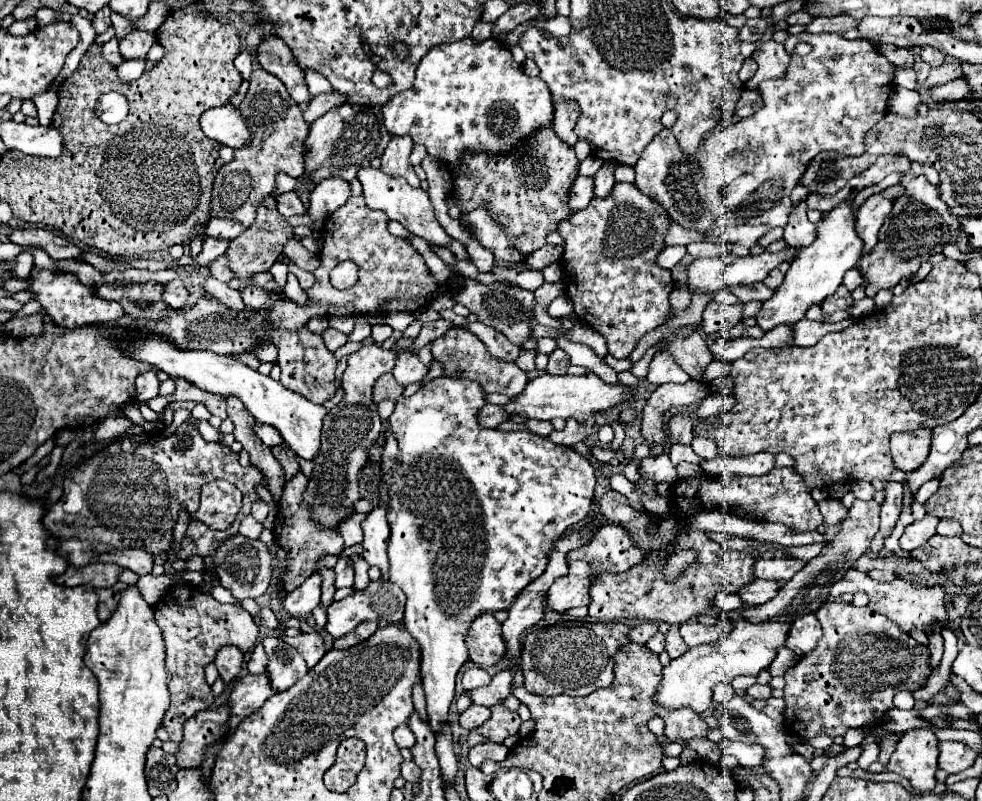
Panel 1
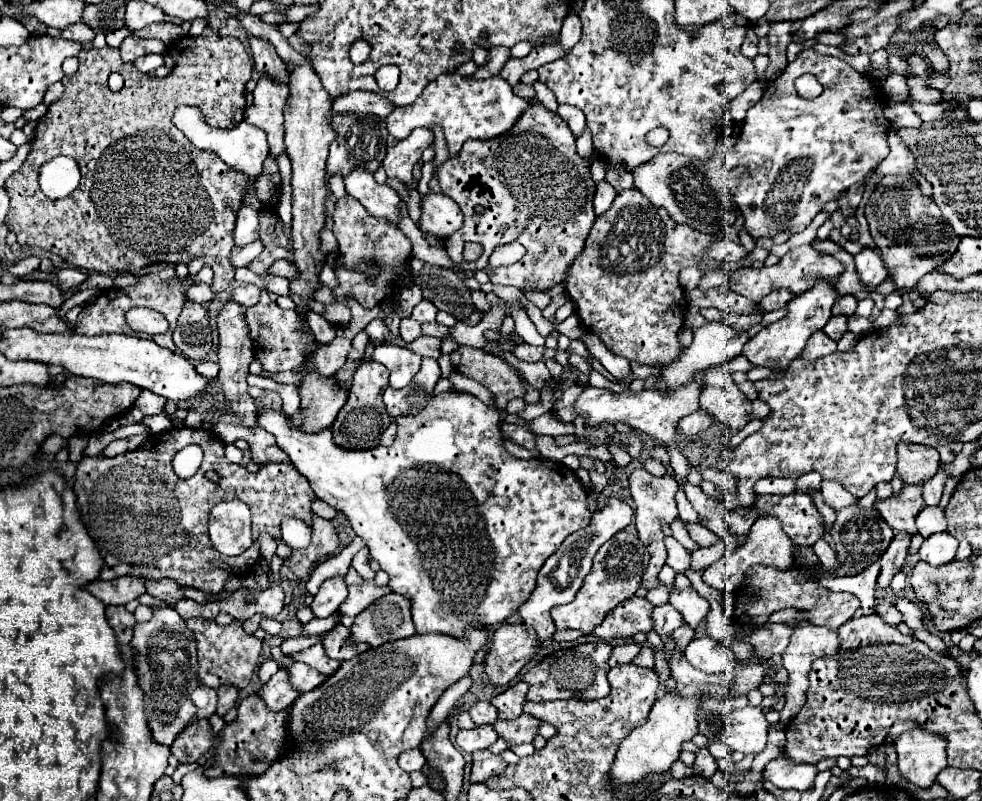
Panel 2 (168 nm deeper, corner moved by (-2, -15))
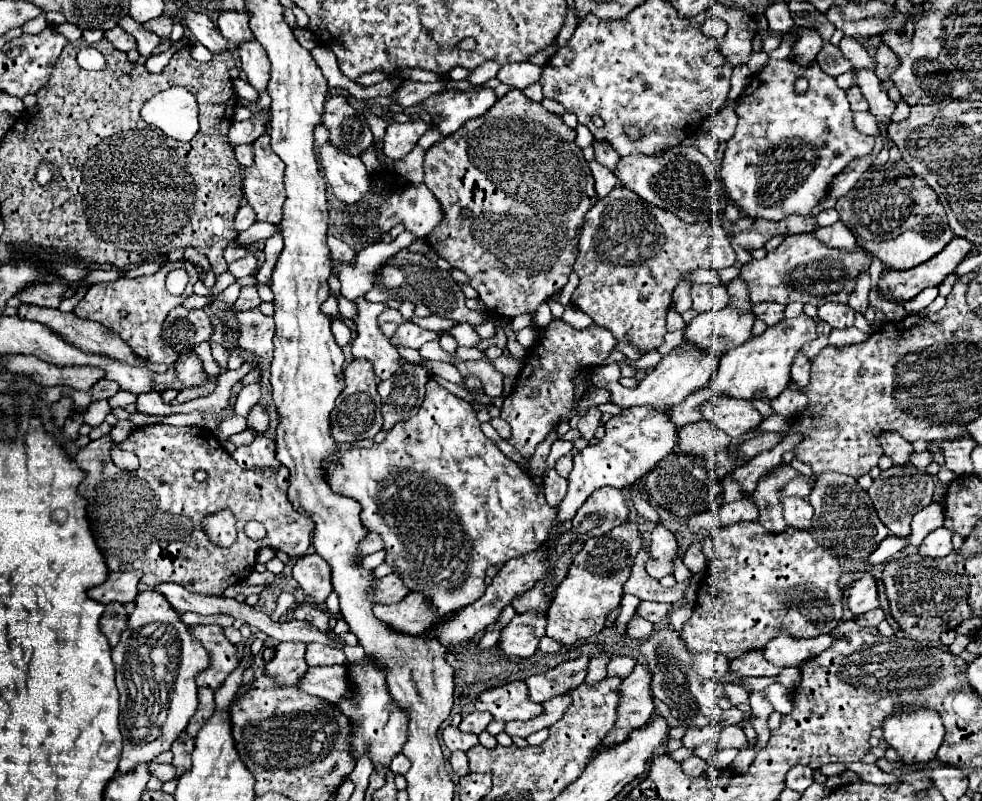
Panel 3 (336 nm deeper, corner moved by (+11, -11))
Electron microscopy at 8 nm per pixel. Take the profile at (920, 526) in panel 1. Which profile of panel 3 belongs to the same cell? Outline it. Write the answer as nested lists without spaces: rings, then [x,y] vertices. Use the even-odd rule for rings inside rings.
[[[938,528],[934,532],[930,532],[922,546],[918,548],[920,556],[930,556],[930,558],[940,558],[940,556],[948,556],[954,548],[952,548],[952,534],[946,528]]]

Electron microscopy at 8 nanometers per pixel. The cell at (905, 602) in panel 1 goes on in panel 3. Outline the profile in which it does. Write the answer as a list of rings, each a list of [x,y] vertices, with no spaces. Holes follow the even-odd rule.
[[[742,522],[742,524],[732,524],[732,526],[726,526],[720,530],[720,534],[710,534],[704,542],[702,542],[702,552],[706,556],[706,562],[708,562],[708,578],[706,578],[706,584],[714,590],[714,596],[716,598],[698,598],[696,600],[696,606],[694,606],[694,614],[688,618],[688,622],[684,624],[682,628],[682,638],[688,646],[690,652],[720,652],[724,656],[728,656],[730,660],[734,658],[740,658],[742,654],[750,652],[750,650],[766,650],[766,644],[780,632],[786,632],[788,636],[796,636],[796,638],[814,638],[814,636],[820,636],[820,634],[830,634],[842,620],[842,588],[838,586],[838,580],[840,580],[840,564],[834,556],[830,556],[814,538],[808,530],[796,530],[796,528],[786,528],[784,532],[768,532],[764,526],[760,526],[758,522]]]

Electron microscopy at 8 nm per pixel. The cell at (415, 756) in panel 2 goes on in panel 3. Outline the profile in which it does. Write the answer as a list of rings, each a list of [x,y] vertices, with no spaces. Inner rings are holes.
[[[404,754],[394,756],[394,760],[392,760],[392,764],[390,764],[390,770],[392,770],[394,774],[406,774],[408,768],[410,768],[410,760],[408,760]]]

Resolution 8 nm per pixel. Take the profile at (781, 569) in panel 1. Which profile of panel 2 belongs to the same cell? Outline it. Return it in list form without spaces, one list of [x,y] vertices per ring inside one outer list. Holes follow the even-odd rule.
[[[879,562],[871,564],[869,568],[865,568],[861,574],[851,576],[851,578],[825,578],[821,576],[817,580],[819,586],[833,590],[833,592],[851,592],[857,594],[860,600],[860,607],[864,615],[871,615],[874,613],[875,605],[875,586],[877,586],[877,576],[879,576]]]

